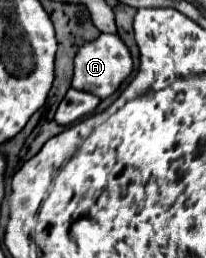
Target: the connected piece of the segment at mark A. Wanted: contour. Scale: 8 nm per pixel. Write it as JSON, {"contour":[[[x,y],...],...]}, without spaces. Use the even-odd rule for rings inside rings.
{"contour":[[[99,35],[95,41],[89,41],[83,47],[79,47],[75,55],[73,87],[105,99],[117,91],[117,87],[129,77],[131,69],[133,69],[133,61],[125,43],[117,35]]]}

